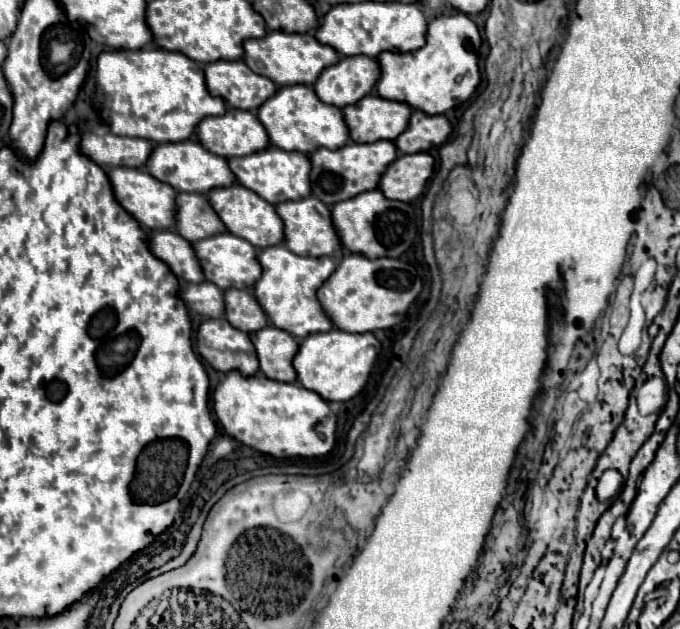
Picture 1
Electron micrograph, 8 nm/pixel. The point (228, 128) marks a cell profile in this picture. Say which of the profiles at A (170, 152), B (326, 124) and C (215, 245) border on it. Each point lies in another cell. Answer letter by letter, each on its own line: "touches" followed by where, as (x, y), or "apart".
A: touches (209, 150)
B: touches (262, 126)
C: apart

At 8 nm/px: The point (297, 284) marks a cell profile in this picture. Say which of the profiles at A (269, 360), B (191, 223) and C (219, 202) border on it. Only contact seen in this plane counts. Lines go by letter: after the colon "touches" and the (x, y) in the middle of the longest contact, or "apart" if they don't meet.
A: touches (284, 330)
B: apart
C: touches (270, 245)

